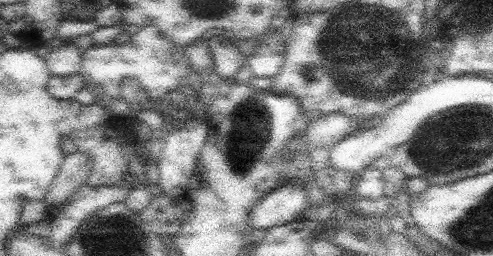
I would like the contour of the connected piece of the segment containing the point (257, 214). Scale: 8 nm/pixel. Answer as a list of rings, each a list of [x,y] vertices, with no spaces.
[[[281,186],[271,190],[253,210],[249,212],[251,230],[269,230],[275,226],[285,226],[295,220],[295,216],[307,208],[307,192],[303,186]]]

